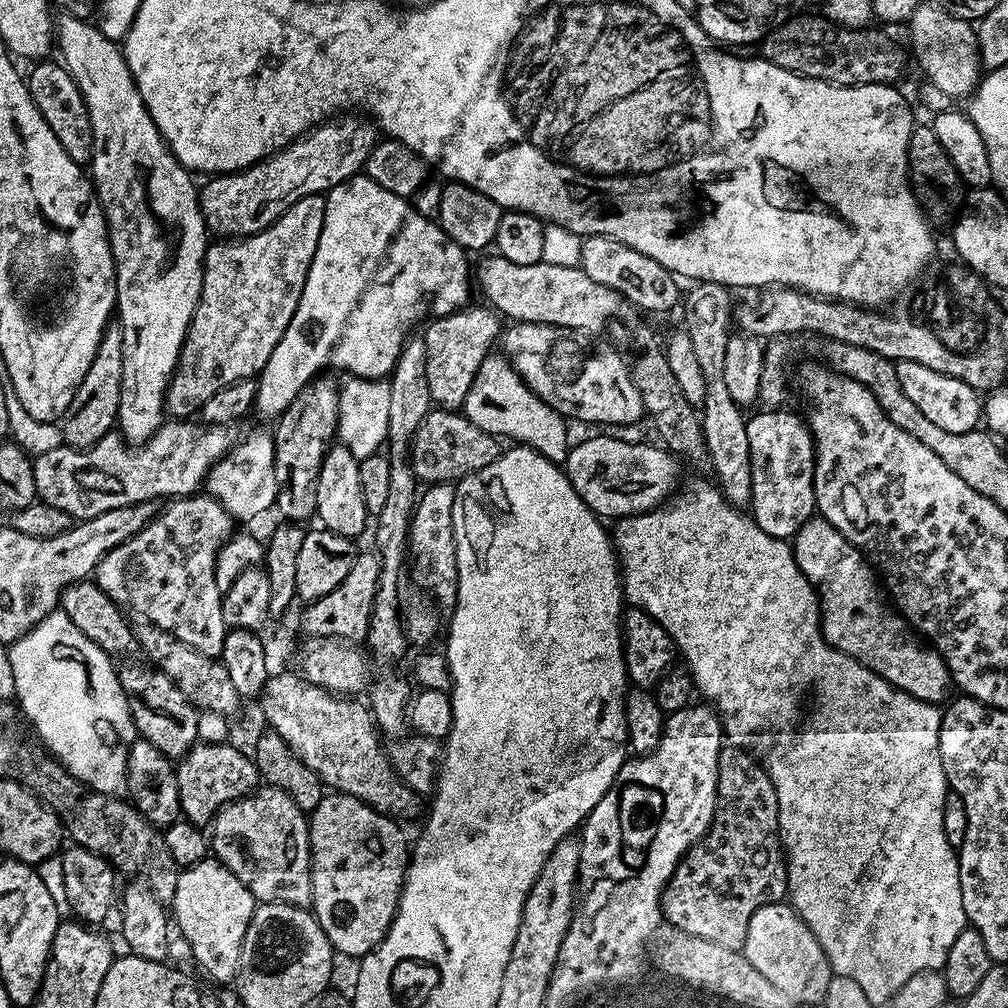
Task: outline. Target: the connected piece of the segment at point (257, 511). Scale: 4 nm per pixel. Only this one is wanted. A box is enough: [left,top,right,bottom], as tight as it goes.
[206,432,276,521]

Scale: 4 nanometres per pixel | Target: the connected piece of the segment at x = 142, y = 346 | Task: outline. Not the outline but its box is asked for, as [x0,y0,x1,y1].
[58,14,210,446]

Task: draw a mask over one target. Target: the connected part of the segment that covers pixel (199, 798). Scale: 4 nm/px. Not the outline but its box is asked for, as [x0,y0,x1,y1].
[175,743,261,826]

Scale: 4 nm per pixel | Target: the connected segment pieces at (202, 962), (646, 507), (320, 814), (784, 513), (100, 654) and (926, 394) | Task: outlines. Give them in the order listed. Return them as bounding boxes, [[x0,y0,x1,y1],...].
[[170,858,258,986],[562,436,680,518],[308,794,410,958],[747,410,816,541],[8,610,137,793],[895,358,982,434]]

